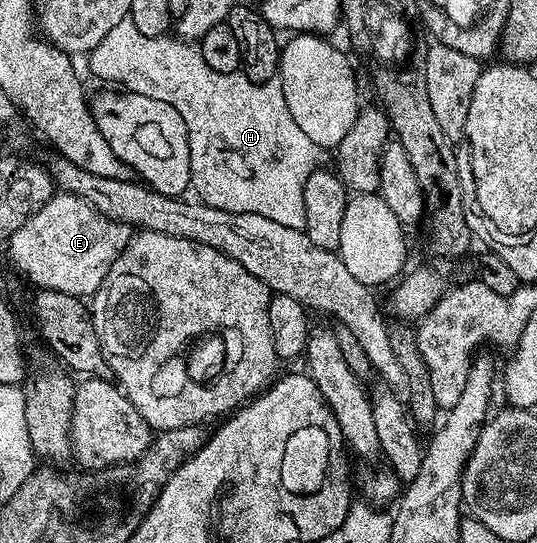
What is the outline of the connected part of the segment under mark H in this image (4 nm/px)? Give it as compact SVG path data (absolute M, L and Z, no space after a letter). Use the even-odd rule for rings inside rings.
M129 18L111 29L87 55L87 60L90 73L102 79L105 85L116 85L135 95L163 101L183 117L189 138L189 182L192 190L197 190L196 198L200 202L231 213L259 213L259 217L279 221L279 225L287 225L287 229L304 231L303 185L307 185L307 177L322 166L323 148L315 145L315 141L295 125L280 82L252 83L237 71L215 73L215 69L203 61L203 53L196 42L169 33L143 37L143 33L135 29L135 21Z

